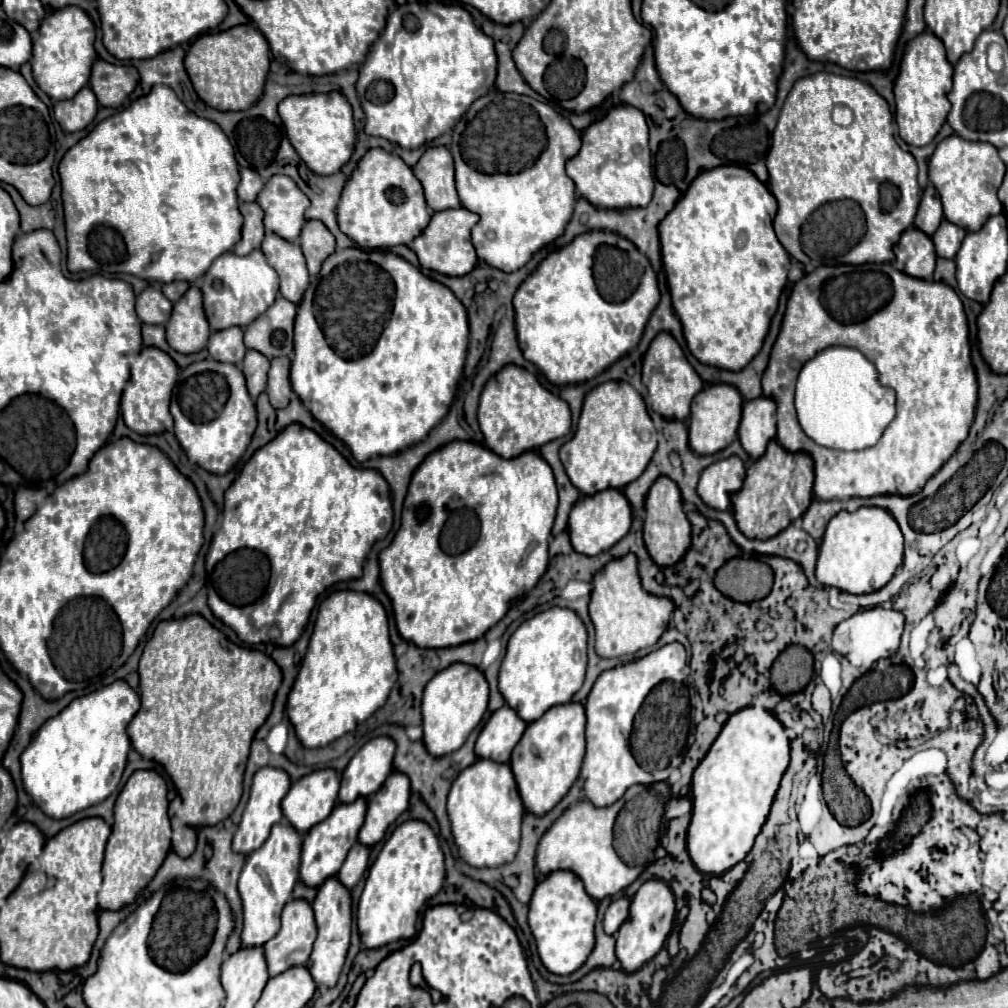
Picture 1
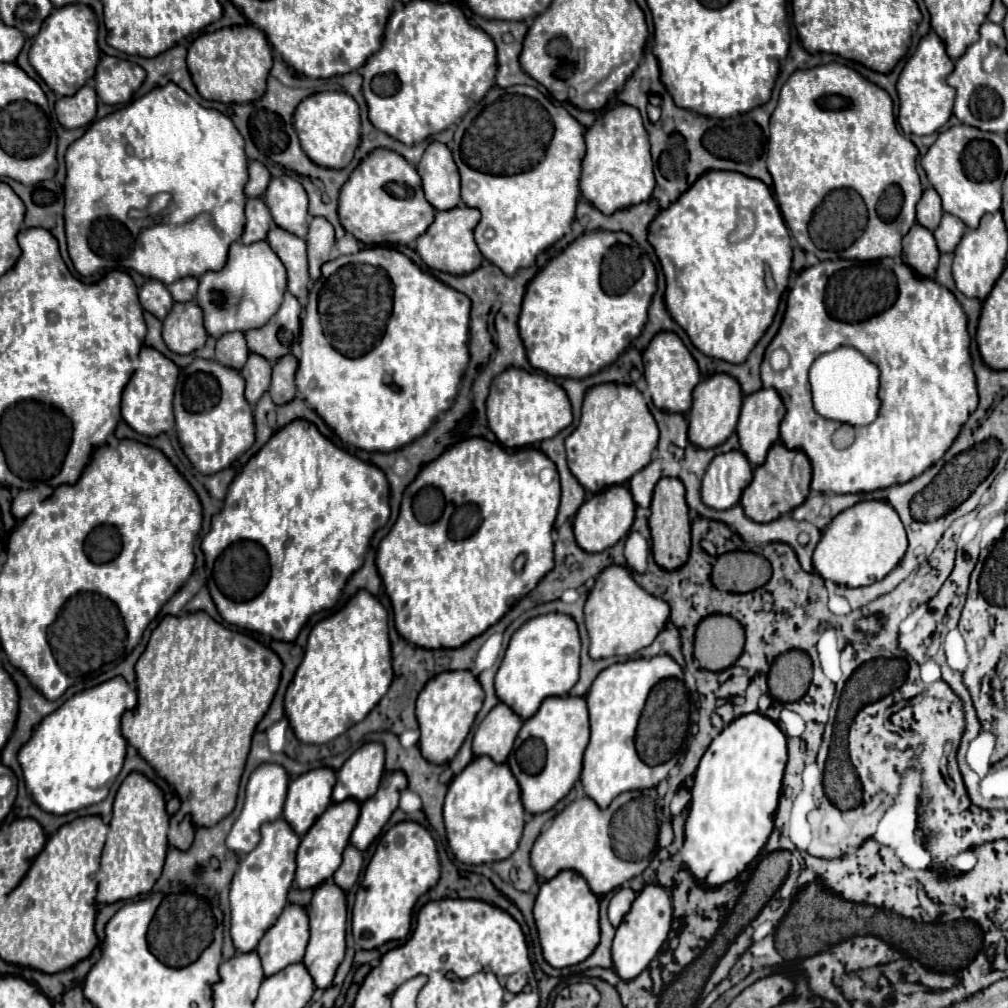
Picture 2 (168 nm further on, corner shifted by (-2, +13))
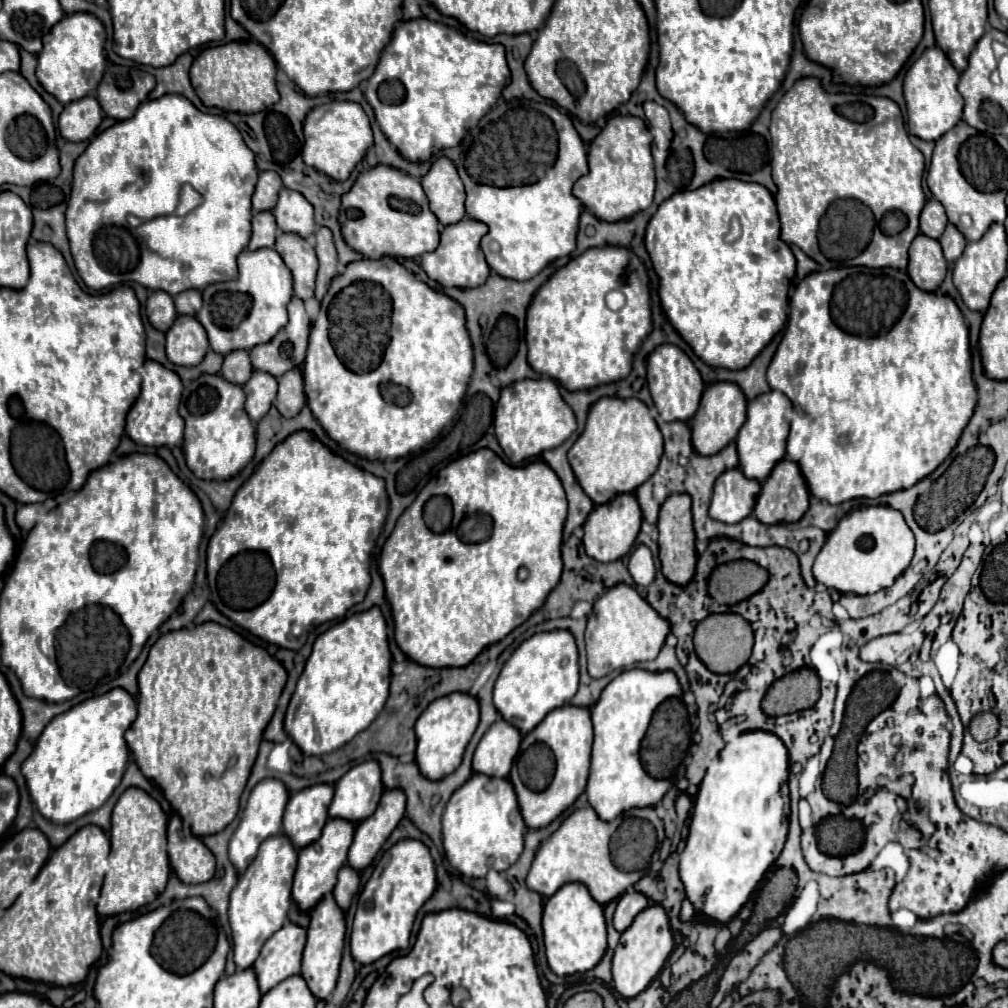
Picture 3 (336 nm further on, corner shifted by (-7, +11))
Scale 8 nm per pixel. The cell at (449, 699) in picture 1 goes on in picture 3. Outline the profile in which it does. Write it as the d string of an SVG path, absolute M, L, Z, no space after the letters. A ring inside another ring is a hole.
M466 693L446 695L426 707L416 721L416 763L426 779L444 779L462 763L464 749L478 727L478 701Z

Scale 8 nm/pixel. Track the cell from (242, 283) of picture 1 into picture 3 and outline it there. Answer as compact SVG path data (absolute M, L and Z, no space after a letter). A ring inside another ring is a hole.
M244 249L238 255L238 279L208 285L202 291L204 305L196 319L208 333L214 353L228 355L230 351L250 351L260 343L268 343L288 323L286 305L292 299L292 273L274 249Z

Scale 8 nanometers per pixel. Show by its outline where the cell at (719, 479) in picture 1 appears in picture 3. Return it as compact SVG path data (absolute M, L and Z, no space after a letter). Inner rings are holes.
M730 469L716 479L714 497L710 503L710 517L722 523L740 523L754 509L760 483L746 479L740 469Z

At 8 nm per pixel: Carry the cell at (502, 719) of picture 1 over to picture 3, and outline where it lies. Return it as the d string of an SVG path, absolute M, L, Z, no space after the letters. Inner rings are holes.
M498 719L484 733L484 737L480 739L474 751L472 759L474 773L506 779L514 763L514 757L518 755L520 741L522 741L520 731L510 723L506 723L504 719Z

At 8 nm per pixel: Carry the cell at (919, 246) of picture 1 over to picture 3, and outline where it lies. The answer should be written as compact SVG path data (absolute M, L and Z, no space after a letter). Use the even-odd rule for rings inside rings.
M918 235L910 245L910 263L908 275L914 279L914 285L922 291L938 291L946 277L948 263L942 255L940 243L926 235Z

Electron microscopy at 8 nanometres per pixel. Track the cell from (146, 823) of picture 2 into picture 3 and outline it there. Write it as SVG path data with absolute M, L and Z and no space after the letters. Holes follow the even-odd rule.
M138 787L126 789L112 811L110 843L110 869L104 877L96 905L100 917L136 911L152 903L164 891L170 875L170 863L166 853L166 815L158 801Z

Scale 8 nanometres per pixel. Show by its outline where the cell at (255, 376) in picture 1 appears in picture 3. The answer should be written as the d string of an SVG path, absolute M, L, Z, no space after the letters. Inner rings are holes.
M254 371L250 381L242 387L246 393L246 413L254 423L260 421L272 407L276 387L278 387L276 379L262 371Z

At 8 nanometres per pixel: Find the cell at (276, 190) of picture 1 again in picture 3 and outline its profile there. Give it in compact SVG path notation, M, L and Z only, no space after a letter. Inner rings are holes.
M284 187L272 213L276 217L278 227L286 233L296 233L300 237L308 237L314 233L314 209L298 191Z

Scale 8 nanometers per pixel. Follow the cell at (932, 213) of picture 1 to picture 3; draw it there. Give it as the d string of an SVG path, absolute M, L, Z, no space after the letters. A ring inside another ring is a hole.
M930 199L920 213L920 231L926 237L940 239L942 231L946 229L946 223L948 223L948 217L946 217L942 203L936 201L936 199Z

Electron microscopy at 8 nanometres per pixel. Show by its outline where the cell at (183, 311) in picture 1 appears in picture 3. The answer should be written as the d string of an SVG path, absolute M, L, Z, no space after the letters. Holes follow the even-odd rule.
M180 315L166 331L166 355L170 363L182 367L198 365L210 349L206 331L192 315Z

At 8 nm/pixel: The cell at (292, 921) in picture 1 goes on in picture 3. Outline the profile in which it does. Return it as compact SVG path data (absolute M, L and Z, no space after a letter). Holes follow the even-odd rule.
M286 921L286 925L264 943L258 959L252 965L260 993L268 993L280 981L300 973L304 943L306 931L290 921Z

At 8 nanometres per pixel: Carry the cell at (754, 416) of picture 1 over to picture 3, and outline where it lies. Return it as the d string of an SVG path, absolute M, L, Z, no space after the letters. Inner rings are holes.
M780 391L762 393L758 395L758 399L752 399L748 403L746 423L742 425L736 437L740 467L748 479L766 481L766 475L770 475L770 471L774 469L774 463L786 457L786 437L790 431L792 415L794 415L794 407L790 399L786 399L786 395L782 395Z

